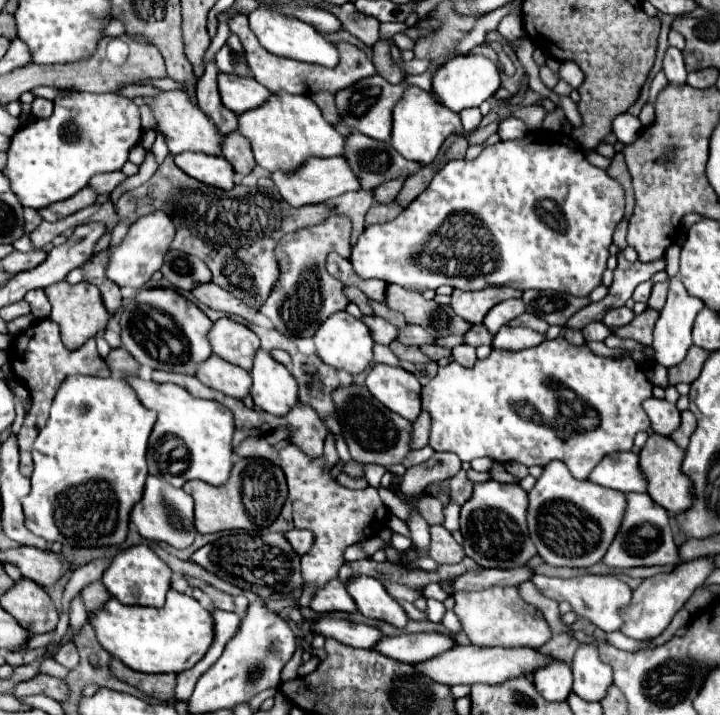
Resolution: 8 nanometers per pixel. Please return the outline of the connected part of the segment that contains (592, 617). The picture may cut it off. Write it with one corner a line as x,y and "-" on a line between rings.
542,571
540,574
534,572
534,585
544,597
550,597
558,603
568,601
572,605
574,613
578,613
580,617
586,617
590,623
594,623
602,631
618,631
620,629
620,625
622,625
620,607
624,607
632,599
632,589
614,575
584,574
561,578
543,575

